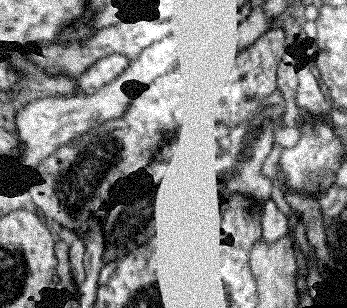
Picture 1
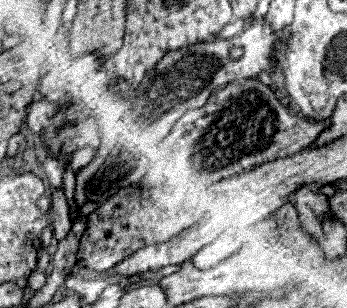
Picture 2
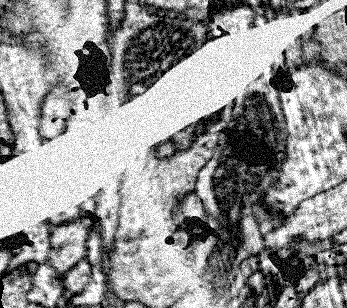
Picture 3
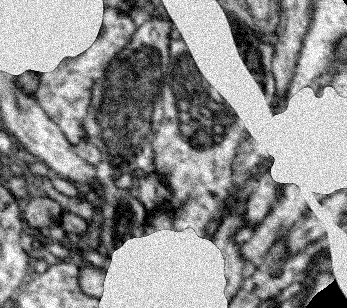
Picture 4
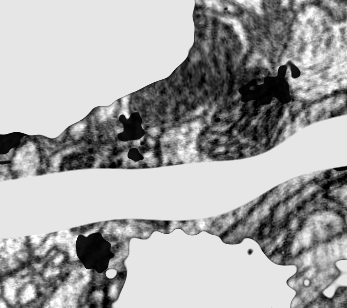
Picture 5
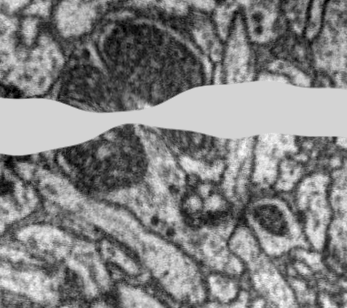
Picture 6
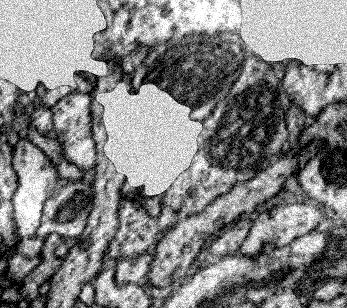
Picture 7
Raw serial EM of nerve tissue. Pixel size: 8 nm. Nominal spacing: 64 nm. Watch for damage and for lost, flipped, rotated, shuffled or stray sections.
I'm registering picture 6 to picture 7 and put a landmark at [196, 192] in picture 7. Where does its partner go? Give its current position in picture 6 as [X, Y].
[151, 208]

